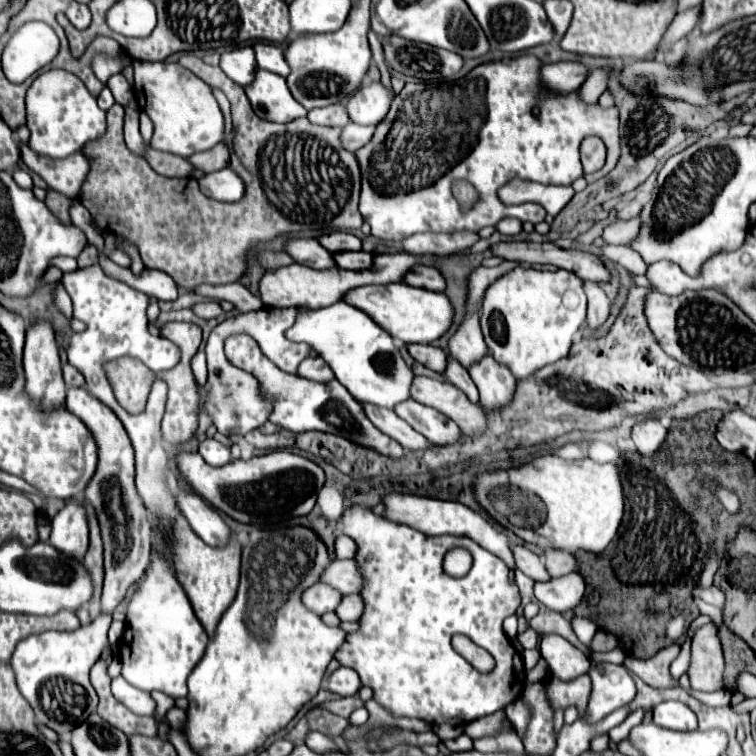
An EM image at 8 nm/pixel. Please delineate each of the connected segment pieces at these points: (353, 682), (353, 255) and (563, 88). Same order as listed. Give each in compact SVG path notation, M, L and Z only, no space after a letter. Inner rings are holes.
M348 667L336 669L328 679L328 689L340 697L352 697L358 693L360 687L362 687L362 683L360 683L358 673Z
M344 251L334 255L334 263L340 265L340 269L352 269L352 271L368 269L370 261L372 261L372 253L366 251Z
M558 61L542 67L542 83L558 93L576 91L588 77L588 67L576 61Z

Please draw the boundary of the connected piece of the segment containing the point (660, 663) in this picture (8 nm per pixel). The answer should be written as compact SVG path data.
M680 645L660 649L654 657L644 659L644 683L650 687L678 687L678 681L670 675L670 663L678 657Z

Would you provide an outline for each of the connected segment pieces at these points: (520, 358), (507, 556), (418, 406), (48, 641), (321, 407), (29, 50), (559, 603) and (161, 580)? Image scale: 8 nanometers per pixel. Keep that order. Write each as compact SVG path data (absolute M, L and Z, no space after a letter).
M514 267L486 289L480 327L494 359L506 363L514 377L522 379L534 373L534 369L566 357L572 337L582 327L584 319L586 293L582 289L582 279L574 273L564 269L536 271Z
M386 493L382 497L382 505L384 505L382 517L388 521L414 527L426 535L464 535L464 537L470 537L486 551L500 557L510 569L514 567L514 555L510 553L506 535L496 531L476 511L472 511L470 507L466 507L458 501L442 501L442 499L430 499L430 497L420 497L420 495L408 495L408 493Z
M408 399L396 405L394 411L398 417L410 423L418 433L422 433L430 443L448 445L448 443L458 441L460 427L452 419L448 419L446 415L442 415L440 411L432 407L426 407L414 399Z
M100 613L92 623L78 627L70 633L48 631L30 635L16 645L14 655L10 657L10 667L14 671L16 685L34 709L36 721L54 729L58 735L68 733L74 725L80 725L90 713L96 711L98 695L90 685L88 673L92 665L100 659L102 651L106 647L112 649L106 635L110 621L110 613Z
M234 335L234 337L226 339L226 357L234 367L244 369L258 379L260 391L266 395L266 399L270 403L274 403L272 413L268 417L274 425L294 431L294 433L304 433L304 431L336 433L358 445L376 449L382 455L402 457L402 453L404 453L402 445L398 445L394 439L386 437L384 433L378 433L378 429L374 429L374 425L370 425L370 419L364 415L364 409L360 407L360 403L354 397L350 397L348 389L340 381L334 379L330 383L316 383L316 381L302 379L298 375L284 373L278 367L274 367L272 361L268 361L262 355L256 341L246 335Z
M42 21L24 23L8 41L2 53L2 69L6 78L22 83L58 55L60 43L52 27Z
M568 573L550 581L534 581L534 595L552 611L570 611L584 595L584 581L578 573Z
M154 549L144 577L128 603L126 629L120 637L118 657L122 663L122 677L142 691L162 691L172 699L186 697L186 679L194 665L202 659L208 645L208 635L196 619L190 599L176 579L174 567L168 561L168 549Z

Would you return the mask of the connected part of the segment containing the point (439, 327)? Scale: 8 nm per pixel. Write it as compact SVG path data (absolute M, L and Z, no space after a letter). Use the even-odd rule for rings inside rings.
M388 283L388 285L362 285L350 289L342 301L356 305L358 309L370 313L372 321L386 329L394 339L408 343L432 343L442 337L452 323L452 305L444 293L434 293L406 283Z

